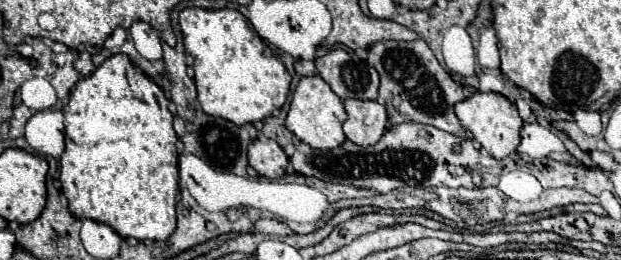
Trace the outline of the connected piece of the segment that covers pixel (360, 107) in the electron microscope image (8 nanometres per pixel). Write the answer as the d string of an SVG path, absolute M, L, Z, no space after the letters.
M347 99L345 101L347 121L343 123L345 137L355 145L375 145L385 133L387 113L377 101Z

